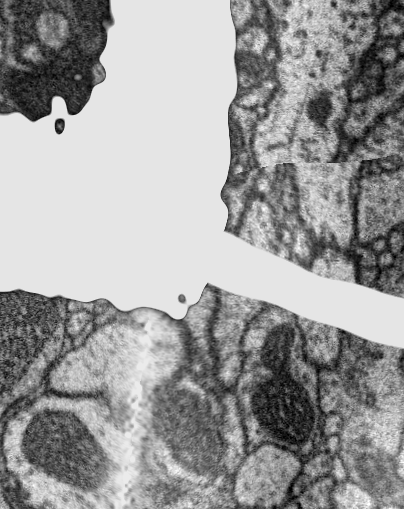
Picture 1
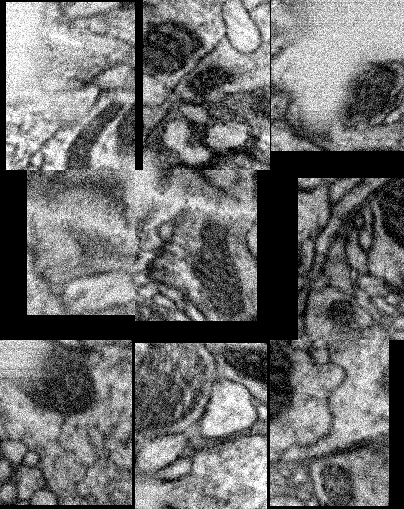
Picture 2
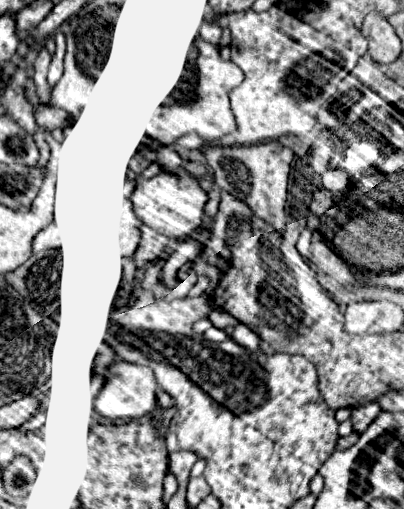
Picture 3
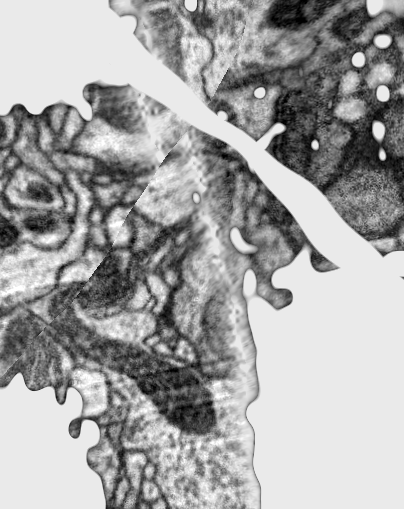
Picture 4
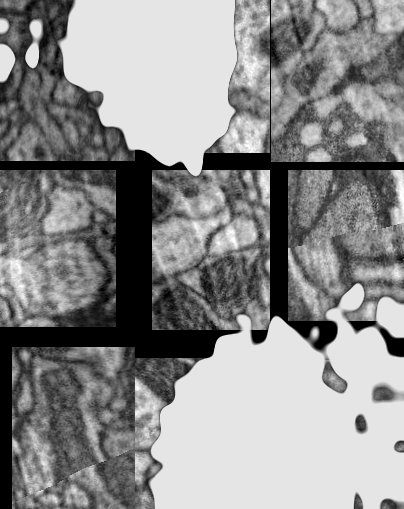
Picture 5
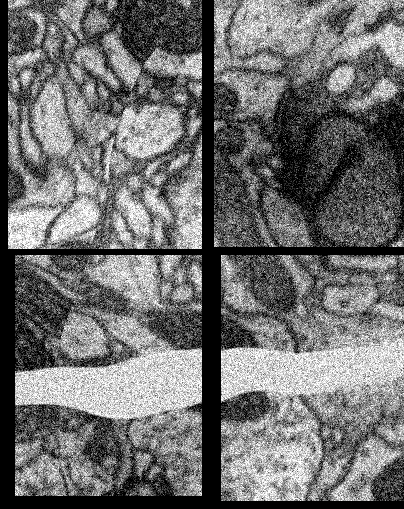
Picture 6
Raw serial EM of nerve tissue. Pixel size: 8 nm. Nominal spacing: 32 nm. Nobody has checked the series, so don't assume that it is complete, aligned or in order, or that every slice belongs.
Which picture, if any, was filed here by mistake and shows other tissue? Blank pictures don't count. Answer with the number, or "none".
1

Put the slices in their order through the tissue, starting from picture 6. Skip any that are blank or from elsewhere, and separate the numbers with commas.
6, 5, 4, 3, 2

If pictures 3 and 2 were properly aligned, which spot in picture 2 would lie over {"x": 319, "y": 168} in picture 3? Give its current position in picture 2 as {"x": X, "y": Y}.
{"x": 173, "y": 144}

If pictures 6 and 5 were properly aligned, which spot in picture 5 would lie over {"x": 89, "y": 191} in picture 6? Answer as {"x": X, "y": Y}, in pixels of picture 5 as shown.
{"x": 245, "y": 211}

